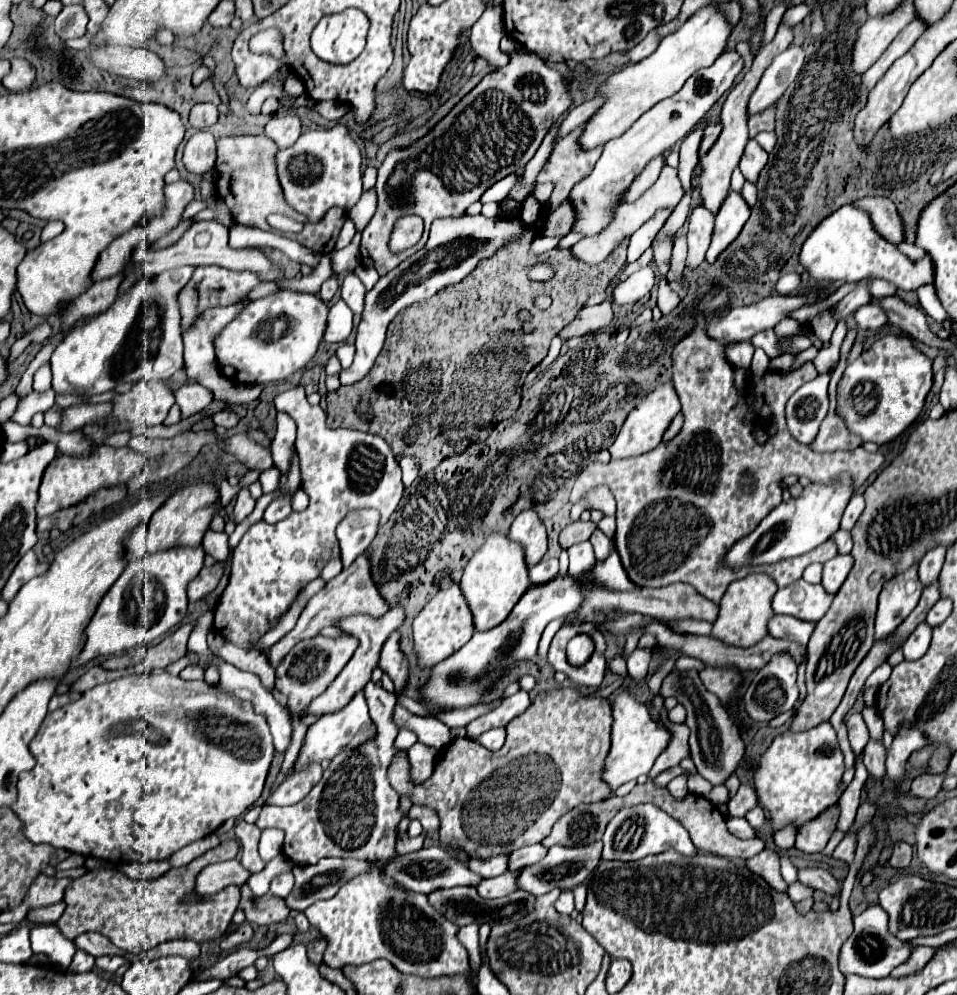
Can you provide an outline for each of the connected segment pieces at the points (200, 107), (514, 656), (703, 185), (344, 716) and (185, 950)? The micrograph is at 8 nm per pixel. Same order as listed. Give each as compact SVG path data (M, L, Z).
M195 103L189 113L189 123L197 129L207 129L217 121L217 107L213 103Z
M615 547L611 549L611 555L603 559L603 563L595 563L595 567L579 579L573 575L557 575L555 579L533 585L523 593L519 603L513 607L509 617L489 629L489 631L475 631L475 635L469 639L467 645L463 645L459 651L455 651L451 657L447 657L443 663L431 667L431 677L421 687L421 701L427 707L439 707L439 709L463 709L481 703L483 697L487 697L495 685L501 681L501 677L519 661L529 661L537 653L537 643L541 639L543 629L549 621L559 619L563 615L569 615L577 611L583 603L583 595L589 587L603 587L605 591L633 591L639 589L639 585L631 583L627 579L627 571L623 571L623 563L619 559L619 553Z
M781 25L781 27L777 29L775 39L759 51L759 55L755 57L751 69L745 73L743 81L741 81L739 85L735 85L735 87L727 93L727 99L725 99L723 109L721 109L721 125L723 125L721 135L719 135L719 139L715 141L715 145L711 147L711 151L699 159L699 175L695 175L695 177L691 179L693 187L699 189L703 203L707 203L709 209L715 211L715 213L719 211L719 207L721 207L721 203L723 203L723 199L725 199L725 195L727 195L727 191L729 191L731 173L733 173L733 169L739 165L739 159L741 159L741 155L743 155L745 143L747 143L747 139L749 139L749 135L747 135L747 101L749 101L749 95L755 91L755 87L757 87L761 75L763 75L765 69L771 65L771 61L775 59L775 55L779 55L781 51L785 51L785 49L791 45L791 41L793 41L791 27Z
M359 691L359 695L355 695L353 701L345 709L341 709L337 713L323 715L313 725L307 727L305 741L301 745L301 751L299 751L299 757L297 757L293 769L299 771L311 763L331 761L335 755L349 751L351 747L359 747L359 743L367 743L367 739L373 739L373 737L375 737L375 723L371 723L367 703L363 699L363 693Z
M167 941L167 943L161 943L159 947L151 949L147 955L151 959L163 957L163 955L181 955L181 957L187 957L193 961L199 957L199 945L193 941Z

